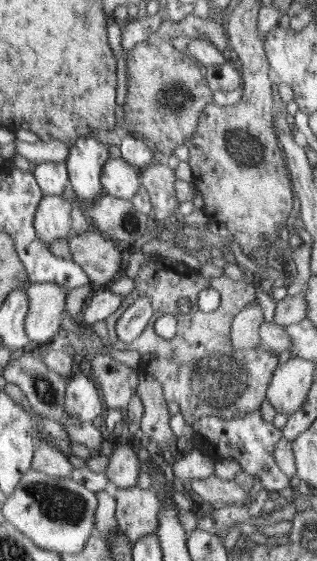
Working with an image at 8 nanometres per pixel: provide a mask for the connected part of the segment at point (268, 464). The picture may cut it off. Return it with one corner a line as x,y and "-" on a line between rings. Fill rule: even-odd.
260,409
235,416
230,420
219,416
203,416
192,424
194,435
199,435
205,441
209,439
209,443
213,445
211,451
215,455
227,455
230,460
237,461
247,473
259,477
267,491
277,492
290,486
290,477
278,468
274,460
274,449
276,443
283,437
282,430
275,428
272,422
266,422

